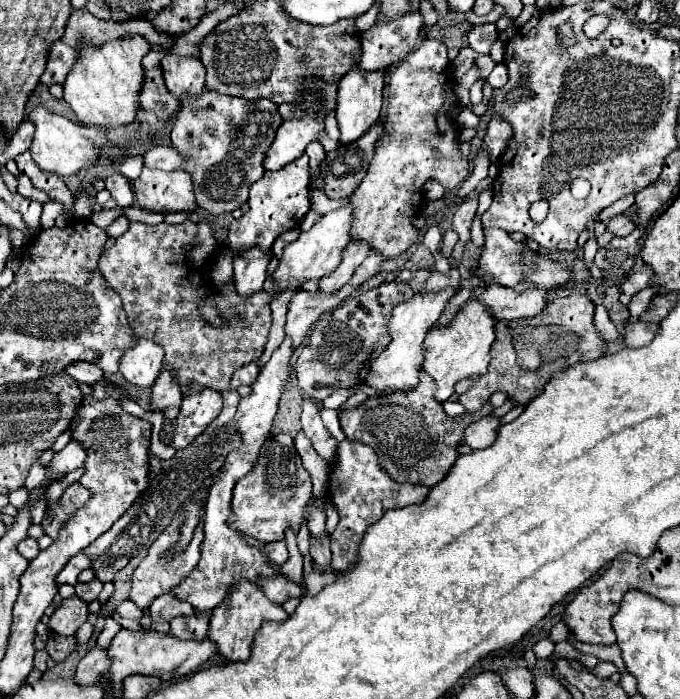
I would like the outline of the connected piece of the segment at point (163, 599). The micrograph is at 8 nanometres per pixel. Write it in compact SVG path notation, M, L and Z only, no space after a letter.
M168 591L168 593L160 595L160 597L156 597L148 611L150 611L150 615L152 615L154 621L156 621L156 619L166 619L166 621L170 621L170 617L176 617L176 615L180 615L180 613L192 613L194 607L192 607L188 601L178 599L174 593Z

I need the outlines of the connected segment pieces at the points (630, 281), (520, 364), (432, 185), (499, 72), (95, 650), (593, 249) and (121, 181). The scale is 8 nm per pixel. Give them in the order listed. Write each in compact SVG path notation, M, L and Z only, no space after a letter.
M650 265L642 267L642 269L640 269L640 271L636 271L636 273L628 273L628 279L624 279L624 283L620 285L622 293L634 295L634 293L642 291L644 287L648 287L648 285L650 285L652 273L654 273L654 271L652 271L652 267L650 267Z
M580 293L568 297L558 297L548 303L542 315L522 321L498 321L496 341L490 349L492 361L488 373L478 377L478 383L458 397L468 413L478 411L492 393L504 391L518 405L528 405L538 397L544 385L552 379L554 373L568 369L570 365L584 363L590 359L602 357L606 343L600 339L594 327L594 303Z
M430 179L430 181L426 181L426 183L424 183L424 193L426 193L426 197L428 197L428 199L436 201L436 199L442 199L442 197L444 197L446 189L442 187L442 183L440 183L440 181Z
M500 63L500 65L496 65L494 67L494 71L488 75L488 79L486 79L490 85L492 85L492 89L500 89L506 81L508 81L508 73L506 73L506 65L504 63Z
M92 647L78 663L78 671L76 671L76 681L78 683L88 683L90 681L98 681L108 669L110 669L110 657L108 657L108 651L102 649L102 647Z
M592 236L583 246L583 249L584 249L584 262L587 265L587 267L590 268L594 262L594 257L598 251L596 238Z
M112 173L104 179L106 189L110 191L112 199L118 203L118 207L130 207L134 201L134 193L130 187L130 181L126 177L122 177L120 173Z

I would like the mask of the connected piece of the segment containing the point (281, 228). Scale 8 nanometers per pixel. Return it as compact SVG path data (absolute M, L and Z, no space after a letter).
M302 155L300 159L292 161L290 165L278 171L266 171L264 177L250 187L248 213L244 213L240 219L230 223L228 249L232 251L232 255L240 255L246 249L254 249L254 247L266 253L280 233L300 225L300 219L304 219L304 215L310 209L308 195L310 195L310 175L308 175L306 155Z

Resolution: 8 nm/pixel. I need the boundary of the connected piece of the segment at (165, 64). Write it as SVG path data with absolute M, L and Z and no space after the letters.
M168 51L162 59L162 75L166 87L178 99L182 99L182 95L198 95L204 91L206 69L198 57L182 57Z

